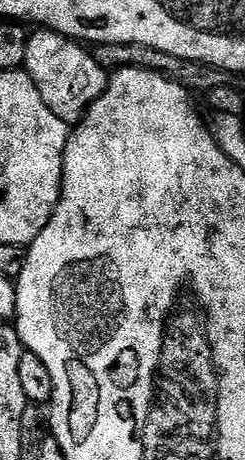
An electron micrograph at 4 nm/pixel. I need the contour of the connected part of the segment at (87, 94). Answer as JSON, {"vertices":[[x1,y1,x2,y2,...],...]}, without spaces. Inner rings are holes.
{"vertices":[[44,27,29,33,23,69,39,91,45,106,66,123,72,122,72,117,76,118,92,102,107,81,107,71,84,44]]}

